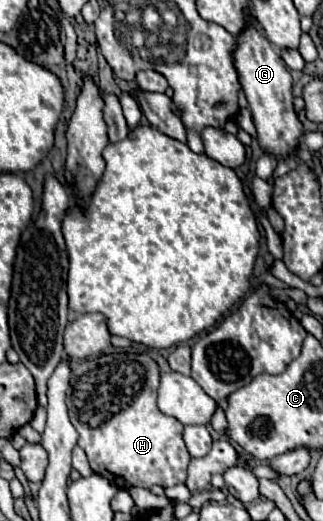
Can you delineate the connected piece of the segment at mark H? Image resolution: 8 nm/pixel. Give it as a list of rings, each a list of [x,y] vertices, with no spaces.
[[[134,352],[102,354],[94,360],[84,360],[72,372],[66,404],[70,422],[80,434],[78,446],[86,452],[94,474],[104,476],[106,480],[110,480],[110,484],[118,488],[128,486],[152,488],[154,484],[170,488],[186,482],[186,468],[190,462],[190,454],[182,440],[184,426],[176,418],[170,418],[158,410],[156,406],[158,382],[160,382],[158,364],[148,354],[134,354]]]

